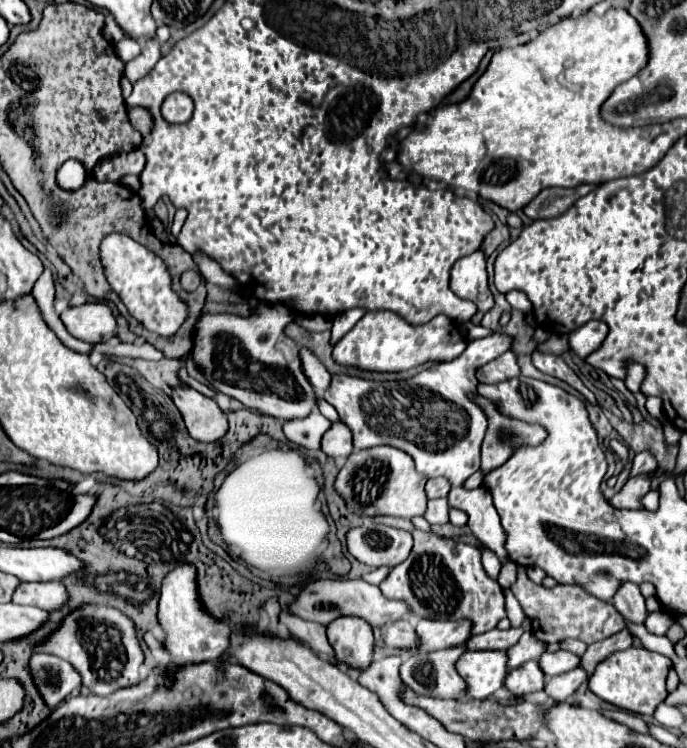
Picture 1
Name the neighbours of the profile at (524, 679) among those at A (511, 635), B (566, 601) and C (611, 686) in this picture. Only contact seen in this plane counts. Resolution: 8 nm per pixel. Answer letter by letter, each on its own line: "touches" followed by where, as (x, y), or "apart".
A: apart
B: apart
C: apart

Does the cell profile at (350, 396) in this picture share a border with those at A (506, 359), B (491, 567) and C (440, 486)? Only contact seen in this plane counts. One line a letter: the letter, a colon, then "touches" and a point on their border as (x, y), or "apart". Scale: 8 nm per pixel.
A: touches (488, 362)
B: touches (494, 553)
C: touches (446, 479)

